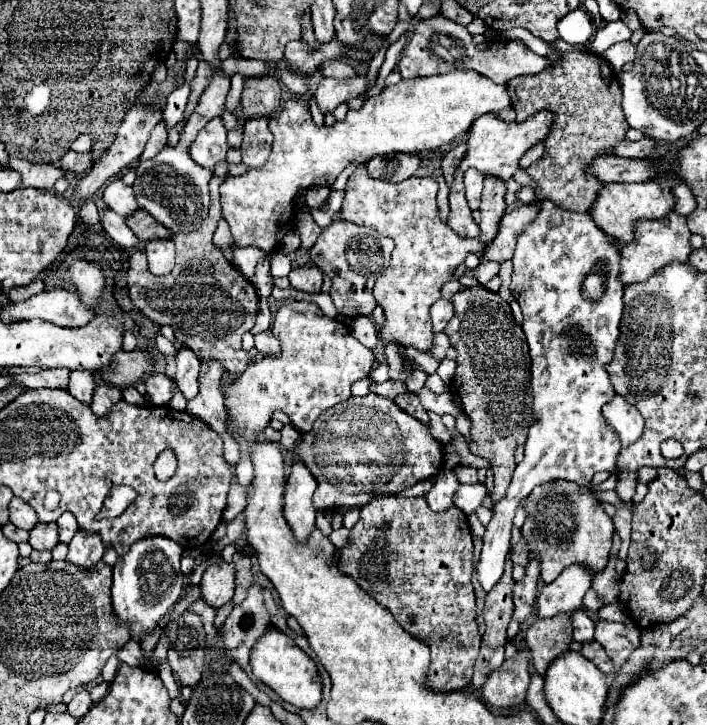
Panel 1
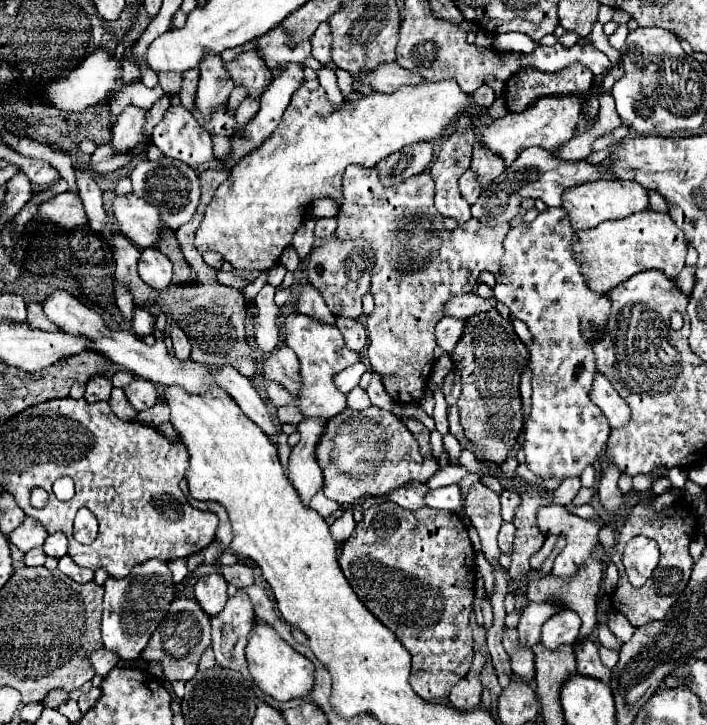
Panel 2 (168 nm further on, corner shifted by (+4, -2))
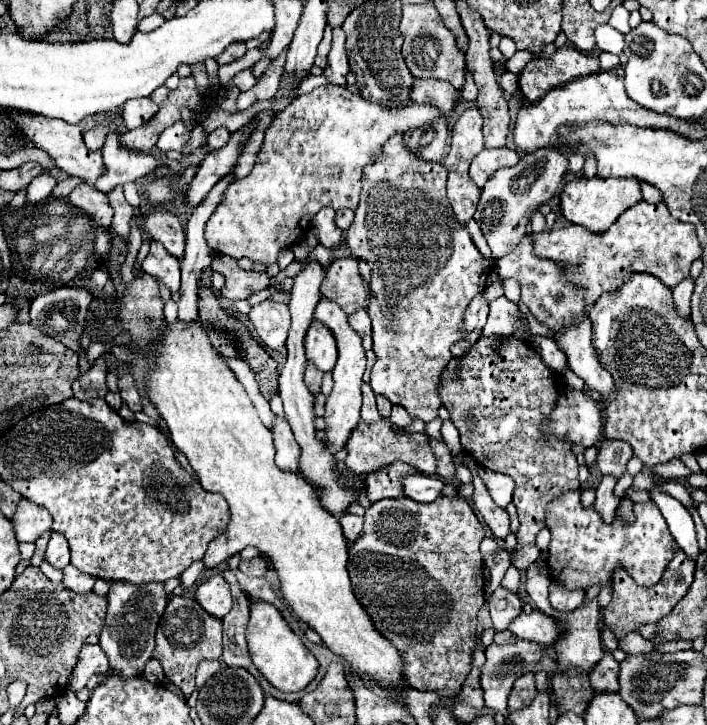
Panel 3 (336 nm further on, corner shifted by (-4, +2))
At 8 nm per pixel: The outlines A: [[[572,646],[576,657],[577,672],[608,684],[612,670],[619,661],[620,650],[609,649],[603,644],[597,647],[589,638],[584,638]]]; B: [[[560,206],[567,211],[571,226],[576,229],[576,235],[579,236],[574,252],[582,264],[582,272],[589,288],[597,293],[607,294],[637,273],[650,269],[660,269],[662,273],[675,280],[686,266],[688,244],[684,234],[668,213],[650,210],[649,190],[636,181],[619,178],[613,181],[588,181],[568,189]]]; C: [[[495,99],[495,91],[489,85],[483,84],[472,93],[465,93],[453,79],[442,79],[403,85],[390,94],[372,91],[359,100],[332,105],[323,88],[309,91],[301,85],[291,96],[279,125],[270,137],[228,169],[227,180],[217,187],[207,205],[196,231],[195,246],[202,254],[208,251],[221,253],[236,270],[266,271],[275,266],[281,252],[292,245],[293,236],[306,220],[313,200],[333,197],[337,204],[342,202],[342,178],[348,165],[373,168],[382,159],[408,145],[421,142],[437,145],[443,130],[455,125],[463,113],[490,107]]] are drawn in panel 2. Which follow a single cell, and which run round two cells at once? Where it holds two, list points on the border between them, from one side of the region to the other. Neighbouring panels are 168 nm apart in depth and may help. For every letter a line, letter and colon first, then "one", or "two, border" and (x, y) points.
A: two, border (598, 647), (597, 652), (600, 662), (611, 670)
B: two, border (649, 210), (645, 209), (622, 218), (607, 219), (592, 228), (576, 230)
C: one

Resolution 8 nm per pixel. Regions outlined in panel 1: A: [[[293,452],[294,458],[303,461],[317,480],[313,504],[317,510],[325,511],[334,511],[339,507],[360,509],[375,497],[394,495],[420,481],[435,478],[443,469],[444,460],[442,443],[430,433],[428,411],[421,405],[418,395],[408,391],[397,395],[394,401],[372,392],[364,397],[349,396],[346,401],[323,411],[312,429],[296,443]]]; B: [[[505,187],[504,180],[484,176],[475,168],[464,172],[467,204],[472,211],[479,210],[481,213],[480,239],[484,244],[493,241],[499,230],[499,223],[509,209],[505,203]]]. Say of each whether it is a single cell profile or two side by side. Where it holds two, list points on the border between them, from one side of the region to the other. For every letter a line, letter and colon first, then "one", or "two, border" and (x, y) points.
A: two, border (393, 402), (415, 419), (429, 426)
B: two, border (484, 176), (480, 192), (479, 209)

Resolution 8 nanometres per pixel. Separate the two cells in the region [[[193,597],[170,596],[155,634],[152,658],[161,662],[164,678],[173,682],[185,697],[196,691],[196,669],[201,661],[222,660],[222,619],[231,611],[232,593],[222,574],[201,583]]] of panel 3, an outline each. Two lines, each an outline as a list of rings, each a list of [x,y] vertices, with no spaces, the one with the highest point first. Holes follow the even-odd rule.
[[[213,574],[210,579],[197,587],[193,598],[206,613],[222,620],[232,608],[232,593],[230,586],[222,574]]]
[[[170,596],[155,634],[152,658],[161,662],[164,678],[173,682],[185,697],[196,691],[196,669],[201,661],[222,660],[222,621],[205,612],[195,598]]]

